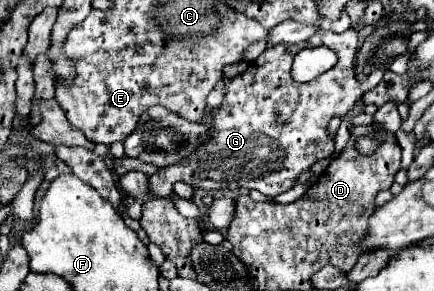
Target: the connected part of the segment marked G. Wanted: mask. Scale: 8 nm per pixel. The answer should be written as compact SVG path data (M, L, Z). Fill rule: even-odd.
M319 29L309 41L303 43L273 45L263 51L247 71L225 83L225 97L219 109L213 111L209 139L199 151L193 151L193 159L161 167L149 177L149 191L155 197L173 197L173 185L177 181L189 183L199 189L257 189L267 197L277 197L289 191L299 173L307 171L315 161L333 155L333 137L329 133L329 121L337 113L347 113L361 99L363 89L355 77L353 67L333 67L309 83L297 83L291 77L293 57L307 47L325 45L333 49L341 63L353 65L359 47L357 33L347 29L343 33Z

